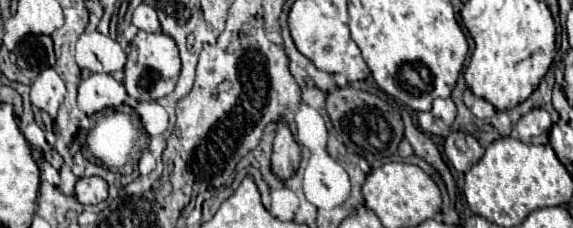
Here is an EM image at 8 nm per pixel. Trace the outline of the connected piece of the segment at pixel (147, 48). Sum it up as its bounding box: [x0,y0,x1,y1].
[123,31,181,101]

